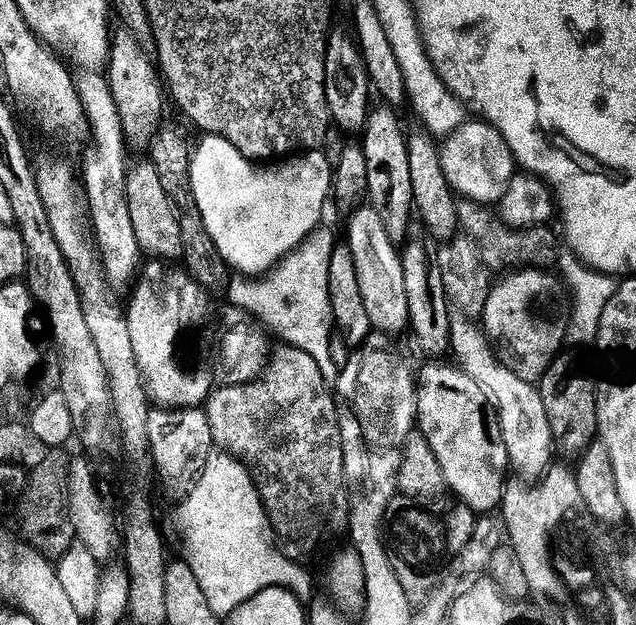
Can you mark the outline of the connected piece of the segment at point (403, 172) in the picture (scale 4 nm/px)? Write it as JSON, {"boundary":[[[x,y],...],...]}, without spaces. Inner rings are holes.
{"boundary":[[[385,103],[379,104],[381,106],[370,108],[369,115],[366,119],[365,127],[363,130],[363,138],[365,137],[365,141],[363,140],[363,148],[365,151],[365,158],[367,159],[367,197],[370,197],[372,208],[377,210],[377,214],[381,216],[383,219],[383,223],[387,227],[387,231],[389,232],[389,236],[394,239],[400,239],[401,236],[405,233],[405,228],[409,225],[409,209],[411,213],[411,206],[413,205],[413,188],[411,187],[411,162],[407,159],[407,147],[409,146],[407,140],[406,130],[401,130],[401,121],[396,117],[395,114],[392,113],[390,106]]]}

